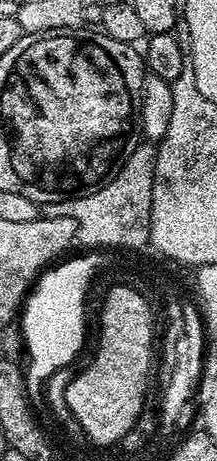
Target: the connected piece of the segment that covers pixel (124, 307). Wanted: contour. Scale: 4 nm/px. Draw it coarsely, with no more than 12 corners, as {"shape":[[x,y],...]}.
{"shape":[[114,289],[99,347],[68,384],[85,436],[112,441],[142,397],[149,314]]}

